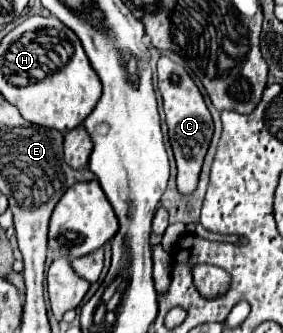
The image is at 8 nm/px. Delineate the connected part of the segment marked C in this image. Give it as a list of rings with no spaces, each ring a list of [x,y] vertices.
[[[161,57],[157,63],[157,83],[163,95],[165,121],[169,127],[169,139],[171,139],[173,155],[177,161],[177,191],[181,195],[191,195],[197,189],[201,165],[213,137],[213,119],[199,87],[181,65],[173,63],[167,57]]]

